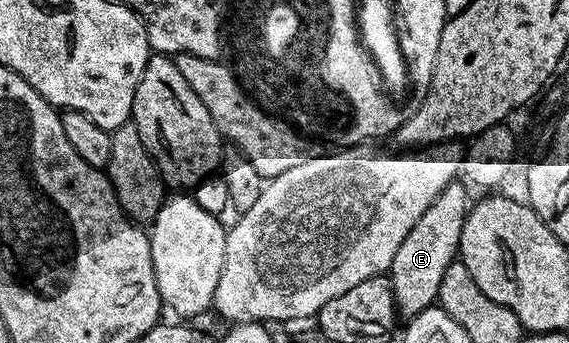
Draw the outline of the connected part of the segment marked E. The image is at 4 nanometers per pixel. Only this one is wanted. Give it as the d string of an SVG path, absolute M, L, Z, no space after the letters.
M462 180L450 181L397 249L387 276L393 287L396 312L402 320L411 320L438 300L442 276L458 256L461 227L471 206L468 191Z

